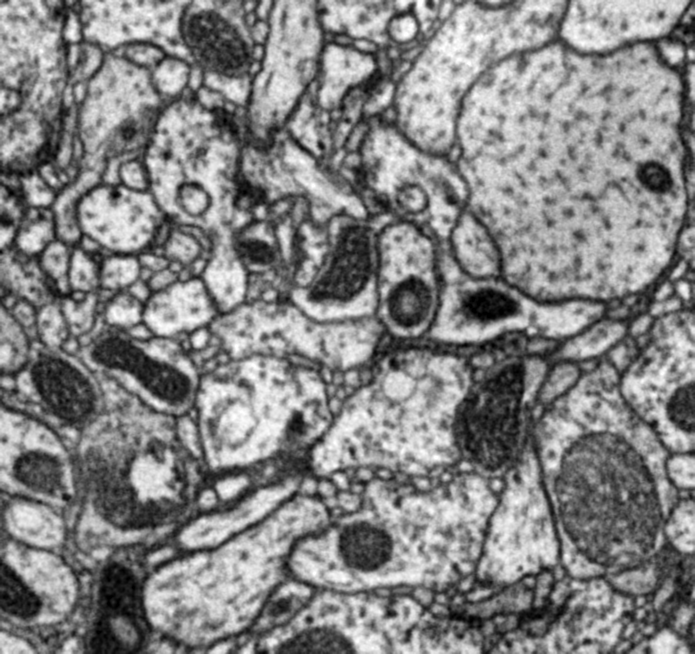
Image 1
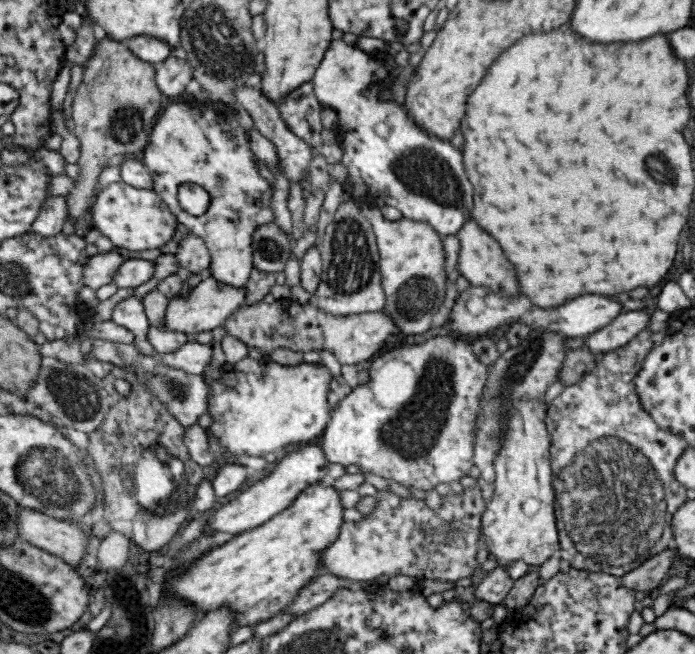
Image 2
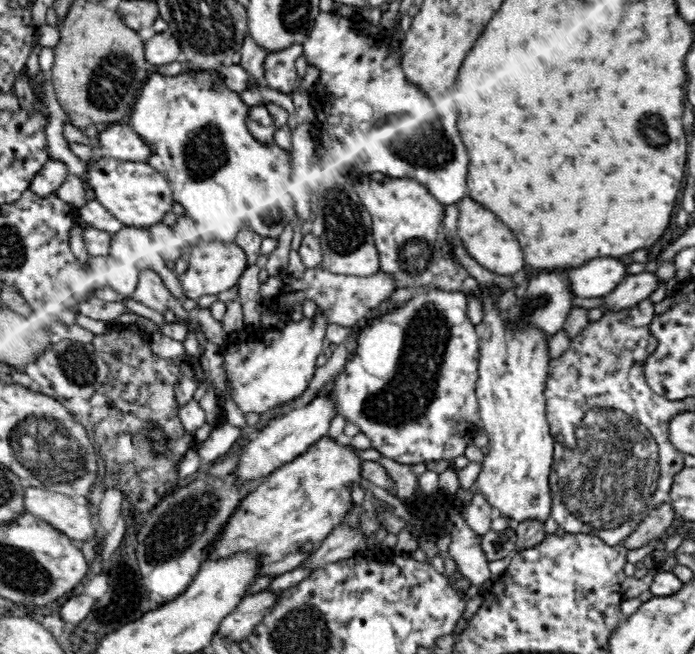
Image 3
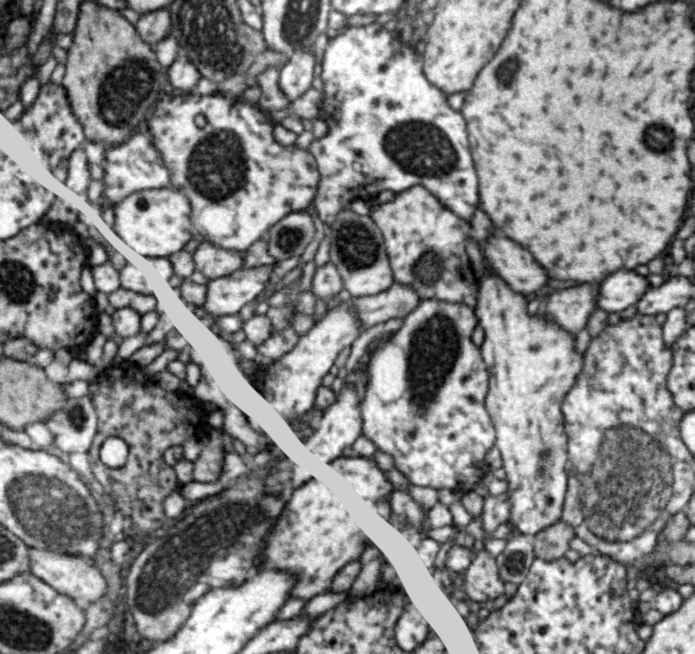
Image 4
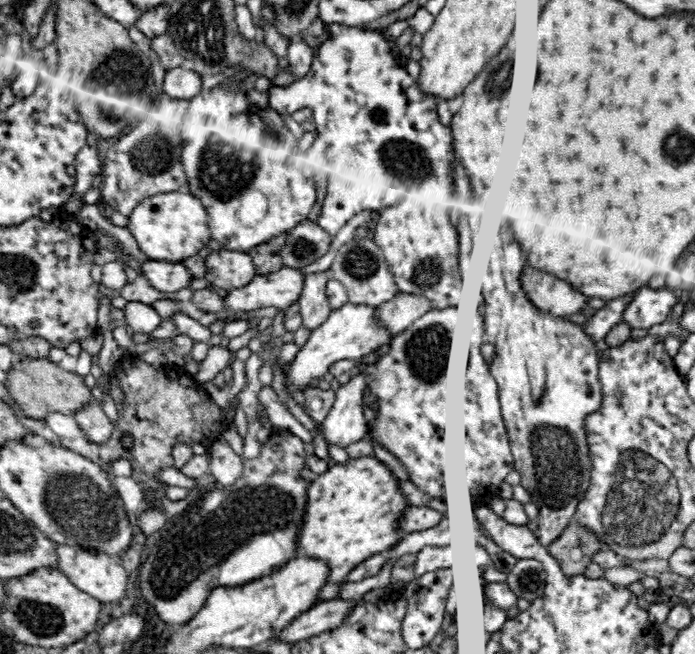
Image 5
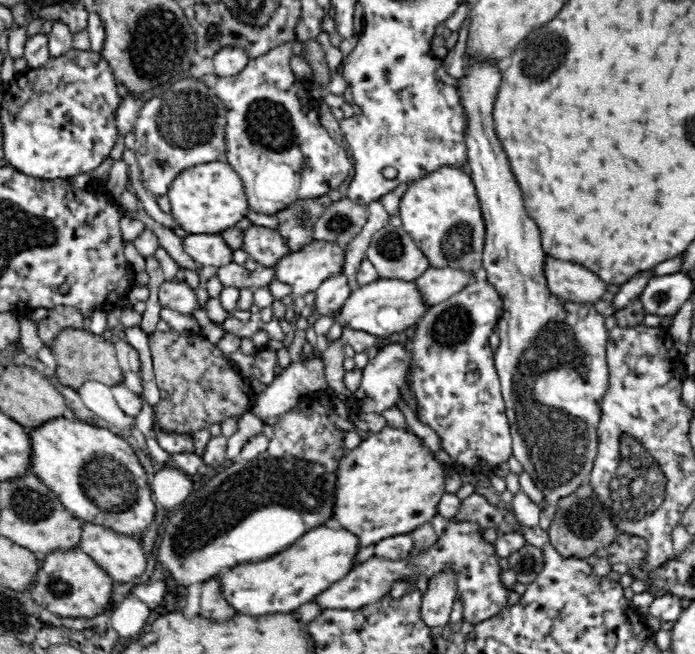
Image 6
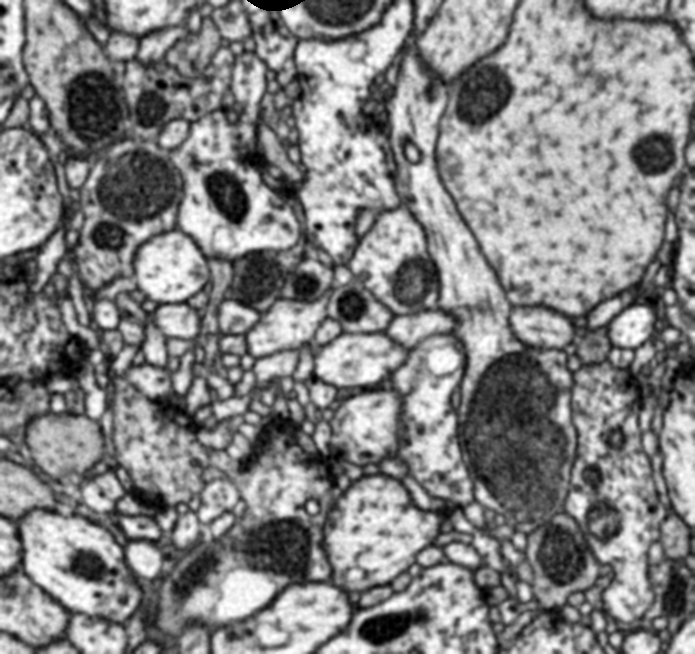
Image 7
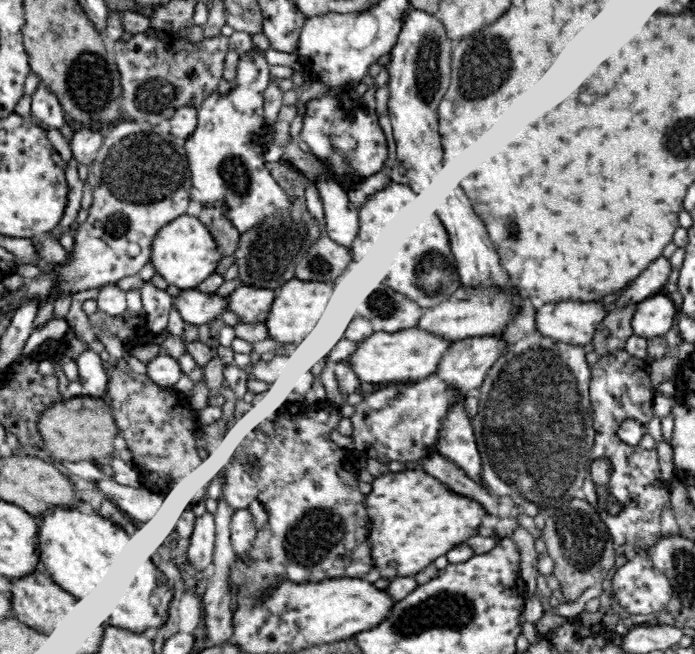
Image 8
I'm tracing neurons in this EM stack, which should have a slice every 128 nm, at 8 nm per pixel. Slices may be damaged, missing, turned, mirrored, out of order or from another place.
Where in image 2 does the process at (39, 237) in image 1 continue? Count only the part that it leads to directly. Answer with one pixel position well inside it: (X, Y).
(54, 214)

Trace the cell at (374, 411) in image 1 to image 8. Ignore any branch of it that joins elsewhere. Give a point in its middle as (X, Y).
(465, 366)

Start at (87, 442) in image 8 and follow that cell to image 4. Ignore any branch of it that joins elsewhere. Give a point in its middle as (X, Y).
(19, 393)

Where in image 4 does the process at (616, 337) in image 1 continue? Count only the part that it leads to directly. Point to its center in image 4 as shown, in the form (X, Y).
(658, 300)

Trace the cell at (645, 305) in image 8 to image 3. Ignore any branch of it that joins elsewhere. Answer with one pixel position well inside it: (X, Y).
(598, 279)

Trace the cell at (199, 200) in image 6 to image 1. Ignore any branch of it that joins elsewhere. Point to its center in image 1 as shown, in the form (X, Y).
(123, 221)

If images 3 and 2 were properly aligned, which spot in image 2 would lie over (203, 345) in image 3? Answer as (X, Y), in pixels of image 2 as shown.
(212, 379)

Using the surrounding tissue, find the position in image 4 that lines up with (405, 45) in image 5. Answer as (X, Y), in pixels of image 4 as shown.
(413, 30)

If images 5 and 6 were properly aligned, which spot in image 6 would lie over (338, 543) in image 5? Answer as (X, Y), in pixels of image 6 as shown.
(352, 519)

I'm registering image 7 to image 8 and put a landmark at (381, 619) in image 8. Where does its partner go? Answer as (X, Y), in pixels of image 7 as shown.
(361, 622)

